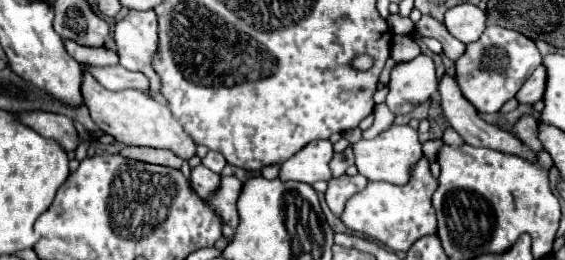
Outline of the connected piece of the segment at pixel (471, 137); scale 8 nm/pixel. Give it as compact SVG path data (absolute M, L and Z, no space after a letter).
M444 75L444 79L442 79L438 91L440 91L440 97L442 97L442 109L444 109L444 115L446 115L448 123L458 131L458 135L464 137L464 141L466 141L468 145L474 145L474 147L488 147L488 149L496 149L496 151L510 153L510 155L522 155L522 159L526 159L526 161L536 161L536 159L538 159L536 153L534 153L532 149L528 149L518 137L514 137L514 133L504 131L504 129L496 127L496 125L490 125L490 123L482 121L482 119L478 117L476 109L462 97L462 93L460 93L460 89L458 89L454 77Z

